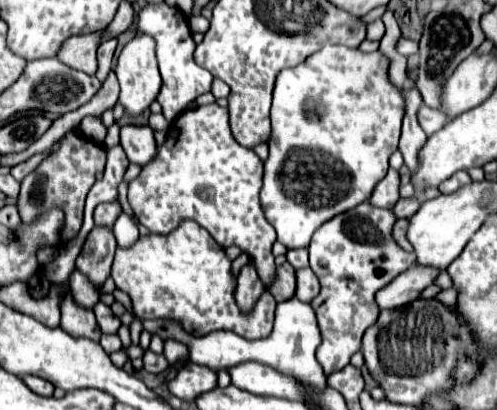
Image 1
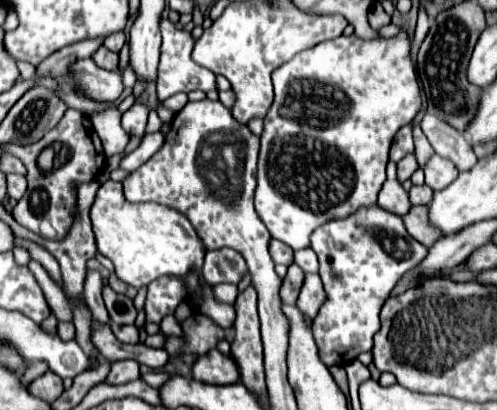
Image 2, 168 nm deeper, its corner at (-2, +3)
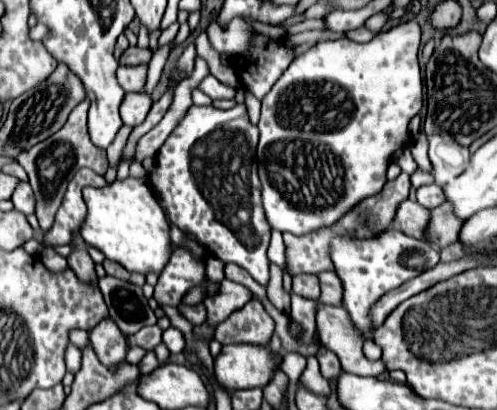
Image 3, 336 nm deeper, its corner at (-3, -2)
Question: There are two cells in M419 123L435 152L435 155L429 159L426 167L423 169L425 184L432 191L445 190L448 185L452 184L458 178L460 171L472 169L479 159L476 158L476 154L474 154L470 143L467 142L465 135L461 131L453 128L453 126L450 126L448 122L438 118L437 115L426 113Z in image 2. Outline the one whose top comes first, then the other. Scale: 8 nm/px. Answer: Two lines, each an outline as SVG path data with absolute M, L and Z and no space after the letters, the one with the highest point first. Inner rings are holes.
M426 113L420 123L435 155L447 158L459 171L472 169L478 162L465 135L435 114Z
M433 155L429 159L423 172L425 184L432 191L445 190L460 174L458 167L453 162L449 162L447 158L442 158L442 156L438 155Z

